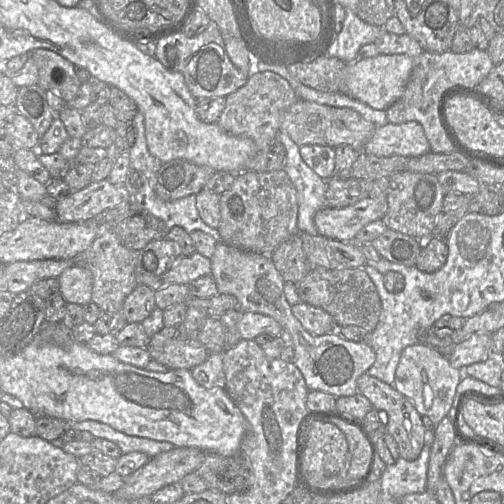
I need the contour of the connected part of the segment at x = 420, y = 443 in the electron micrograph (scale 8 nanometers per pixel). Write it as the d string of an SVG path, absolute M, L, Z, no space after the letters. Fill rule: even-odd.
M362 374L357 380L358 393L367 398L375 410L384 410L388 415L386 432L390 434L398 447L399 455L408 461L416 460L424 446L426 429L422 423L422 416L415 409L409 399L389 385L368 374Z

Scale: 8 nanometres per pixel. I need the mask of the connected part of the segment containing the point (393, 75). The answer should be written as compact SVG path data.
M379 54L371 58L357 59L346 63L338 92L373 109L386 111L403 94L412 68L413 58L407 54Z

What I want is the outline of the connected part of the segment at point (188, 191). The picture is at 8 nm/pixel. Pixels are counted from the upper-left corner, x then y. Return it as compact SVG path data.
M183 159L163 163L156 173L155 193L163 201L197 195L216 171Z

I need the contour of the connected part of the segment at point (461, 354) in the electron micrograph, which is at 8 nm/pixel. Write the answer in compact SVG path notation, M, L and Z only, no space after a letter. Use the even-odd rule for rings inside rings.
M475 333L458 343L452 354L447 357L451 366L465 369L488 358L491 355L491 335L492 333Z

